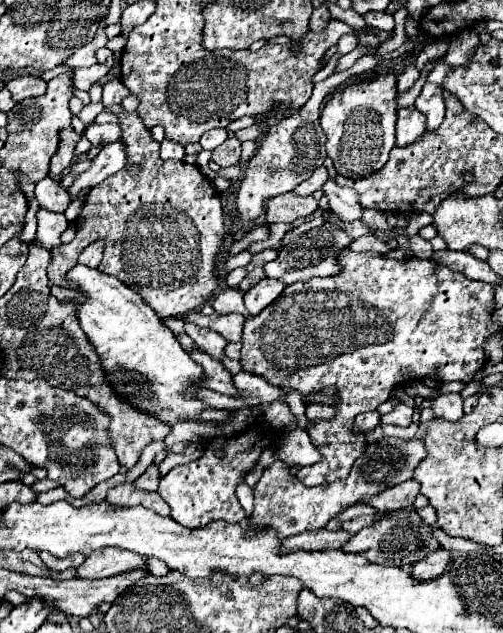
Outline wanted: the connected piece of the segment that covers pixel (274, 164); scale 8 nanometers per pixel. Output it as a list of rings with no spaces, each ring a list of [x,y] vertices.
[[[407,42],[403,48],[399,48],[397,52],[393,54],[387,54],[383,58],[373,58],[373,56],[363,56],[359,58],[349,70],[341,72],[341,74],[331,74],[327,80],[319,82],[313,86],[313,94],[311,94],[311,100],[295,114],[295,116],[289,116],[289,118],[283,118],[279,120],[277,124],[273,124],[267,132],[267,136],[263,138],[261,146],[257,148],[257,152],[253,154],[253,158],[249,160],[249,166],[247,166],[247,172],[245,172],[245,180],[241,182],[241,188],[237,192],[237,216],[245,222],[253,222],[257,220],[263,210],[265,210],[265,204],[267,200],[279,196],[279,194],[285,194],[285,192],[291,192],[297,184],[301,184],[303,180],[307,180],[317,168],[323,166],[325,158],[327,158],[327,152],[325,152],[325,134],[319,126],[319,108],[321,108],[321,102],[323,98],[333,92],[333,88],[341,86],[341,84],[347,84],[349,76],[359,76],[367,70],[373,70],[377,64],[389,60],[389,58],[395,58],[399,54],[405,54],[409,50],[411,42]]]

